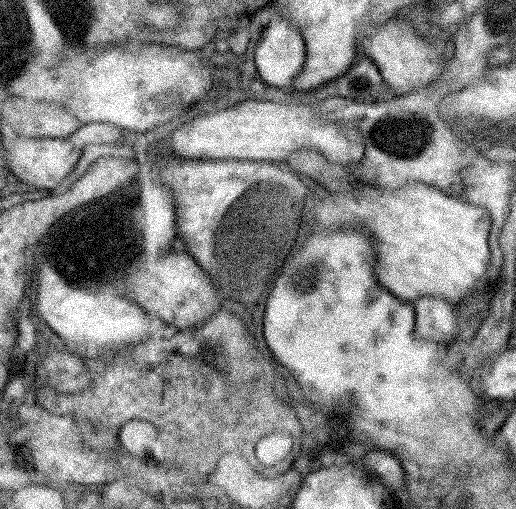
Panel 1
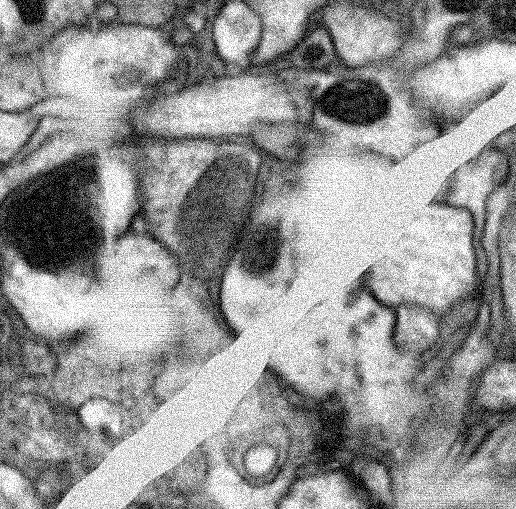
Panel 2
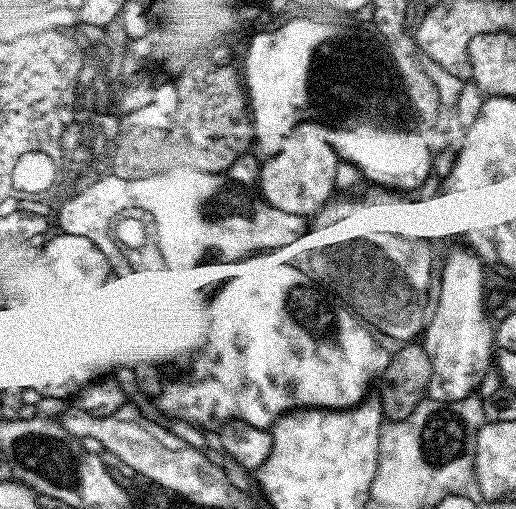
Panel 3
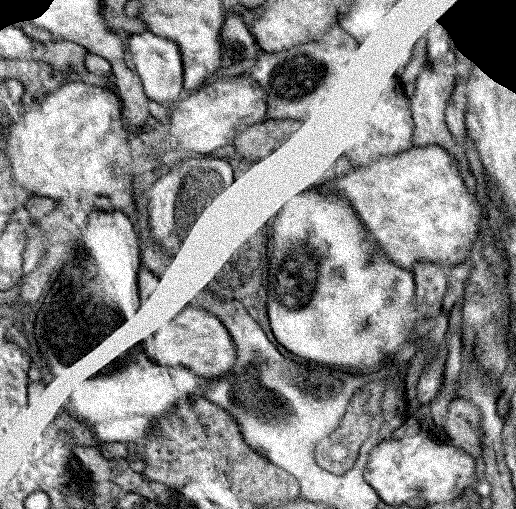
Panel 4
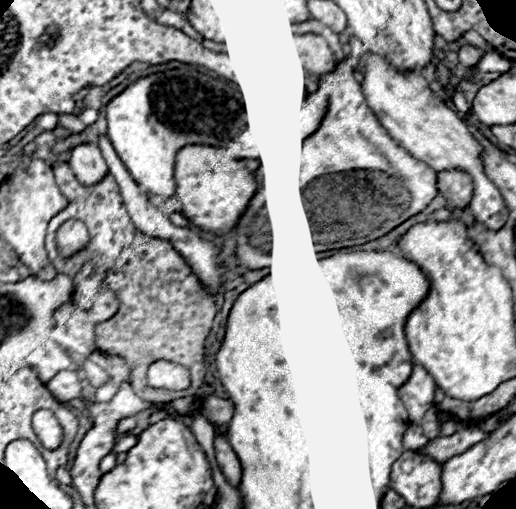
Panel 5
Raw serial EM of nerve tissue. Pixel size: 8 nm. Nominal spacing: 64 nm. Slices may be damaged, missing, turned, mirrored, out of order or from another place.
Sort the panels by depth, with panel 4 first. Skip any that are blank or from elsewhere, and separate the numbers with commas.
4, 3, 2, 1, 5

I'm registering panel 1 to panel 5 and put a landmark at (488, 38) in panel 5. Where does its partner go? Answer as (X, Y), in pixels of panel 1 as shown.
(226, 13)

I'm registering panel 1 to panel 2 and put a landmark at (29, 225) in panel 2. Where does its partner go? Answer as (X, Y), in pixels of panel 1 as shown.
(74, 252)

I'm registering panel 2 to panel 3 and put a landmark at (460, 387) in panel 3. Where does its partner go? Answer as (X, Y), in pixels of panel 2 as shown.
(299, 91)

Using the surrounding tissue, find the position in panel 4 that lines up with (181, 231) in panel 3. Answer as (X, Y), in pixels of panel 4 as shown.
(306, 416)

